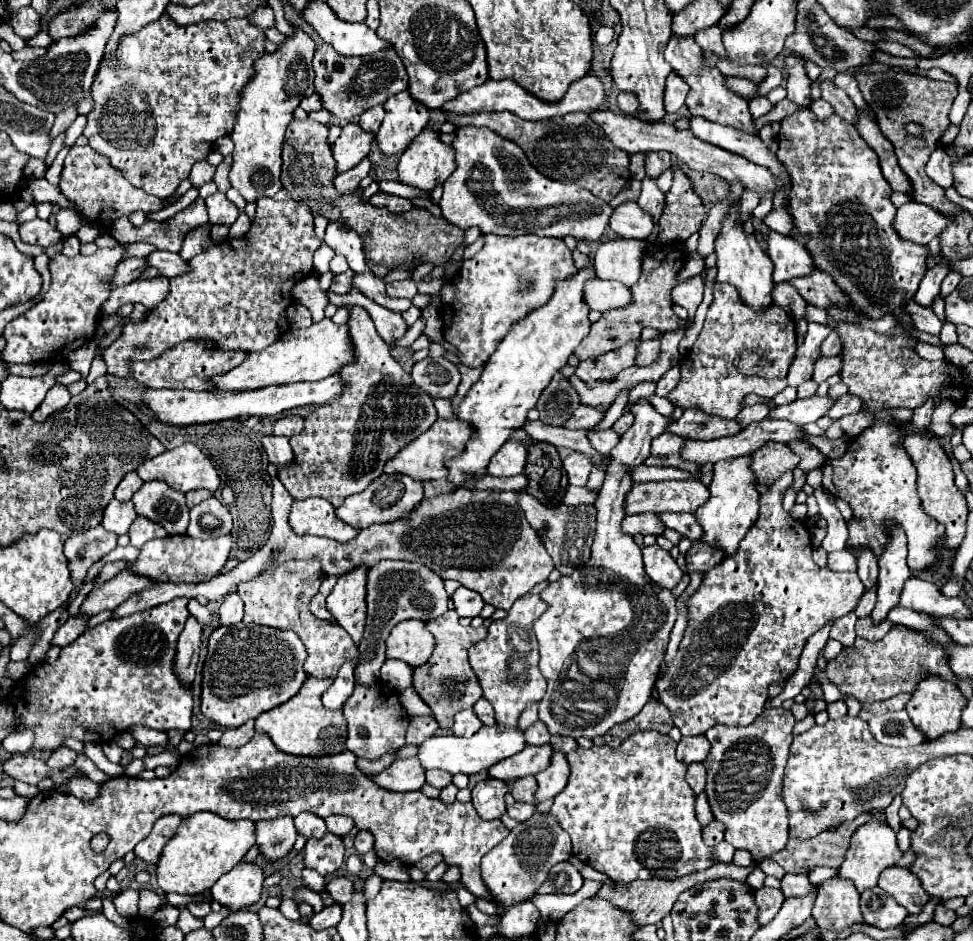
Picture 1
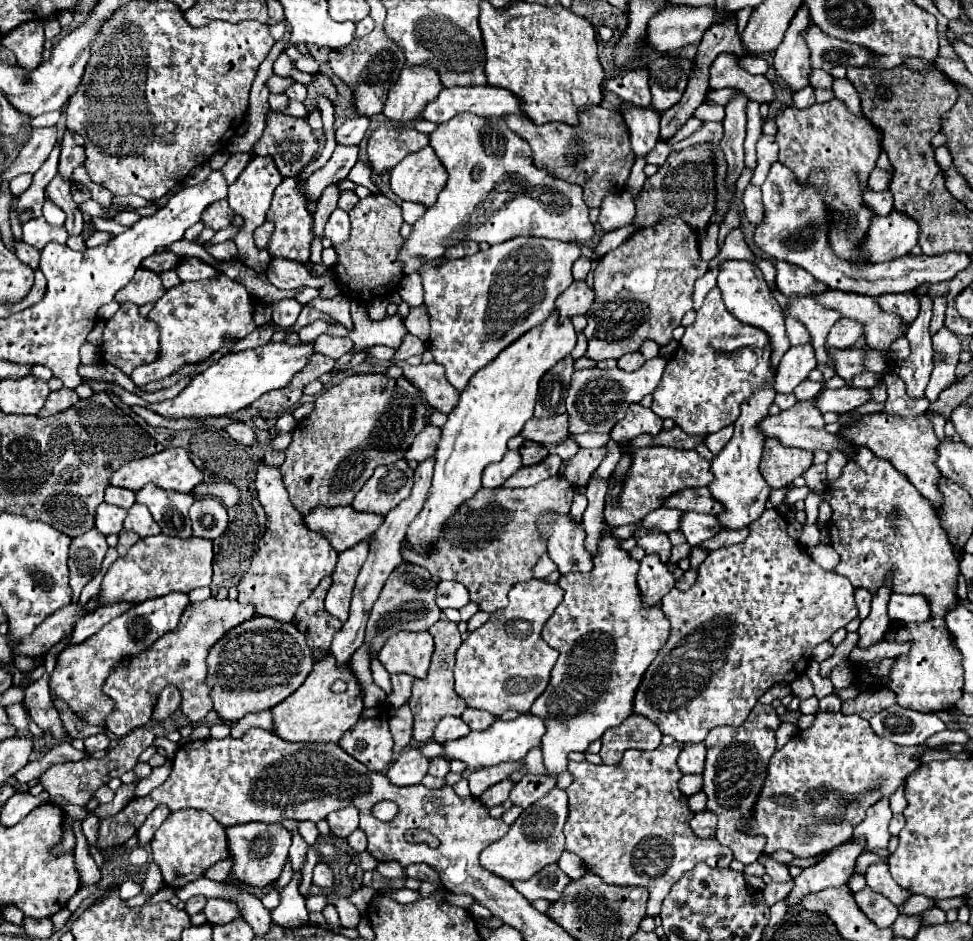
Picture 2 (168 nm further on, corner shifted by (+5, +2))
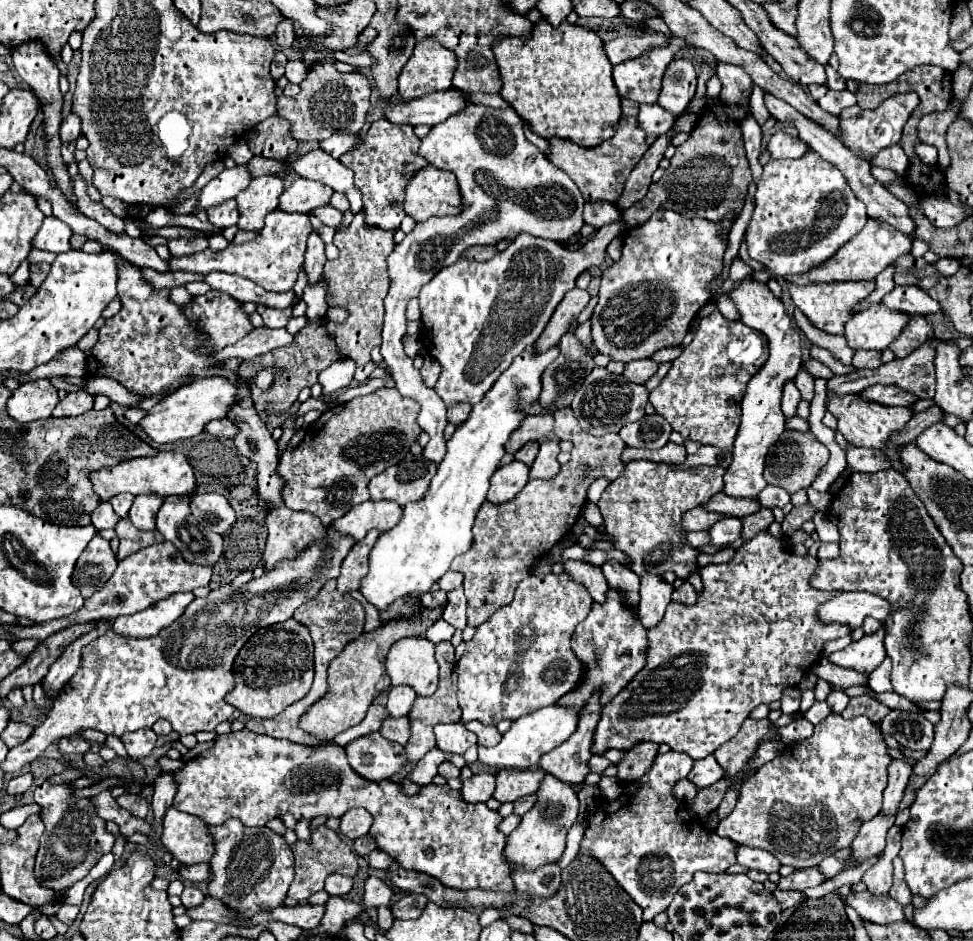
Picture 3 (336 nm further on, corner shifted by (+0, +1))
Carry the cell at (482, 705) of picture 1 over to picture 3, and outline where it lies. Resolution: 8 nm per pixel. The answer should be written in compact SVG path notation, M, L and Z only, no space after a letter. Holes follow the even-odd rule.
M467 722L465 728L475 732L479 738L479 744L483 746L495 746L501 740L501 732L495 726L483 726L481 722Z

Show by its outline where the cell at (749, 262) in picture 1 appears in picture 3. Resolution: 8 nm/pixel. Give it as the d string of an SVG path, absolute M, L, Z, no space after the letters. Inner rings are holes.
M747 276L731 292L727 292L727 296L731 298L731 302L735 302L735 306L739 306L743 324L767 336L769 360L763 364L763 370L759 370L759 374L755 374L747 384L747 392L741 402L741 410L743 410L741 426L733 444L733 460L723 478L725 480L723 492L735 498L759 500L759 492L767 486L763 478L765 456L785 430L785 418L781 412L781 392L783 392L783 384L791 380L801 368L801 338L797 330L791 326L791 318L785 312L783 302L773 296L767 284Z

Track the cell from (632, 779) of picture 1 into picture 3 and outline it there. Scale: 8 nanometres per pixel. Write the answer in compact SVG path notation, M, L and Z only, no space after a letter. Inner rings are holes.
M665 752L657 754L651 770L643 774L643 778L625 784L621 796L617 800L603 802L595 806L595 810L587 818L587 828L581 840L581 852L591 854L599 860L607 872L619 882L619 886L643 908L643 920L653 920L655 914L665 912L673 900L673 894L693 878L697 870L711 870L711 872L725 872L729 866L735 864L735 842L731 838L715 836L715 832L707 830L703 820L689 814L687 804L673 796L673 786L687 778L689 770L693 768L693 758L679 752Z

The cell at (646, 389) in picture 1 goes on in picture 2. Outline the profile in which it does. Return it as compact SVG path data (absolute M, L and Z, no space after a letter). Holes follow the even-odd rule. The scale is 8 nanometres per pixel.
M591 431L583 434L571 435L570 437L572 437L581 448L604 447L610 439L609 434L597 434Z

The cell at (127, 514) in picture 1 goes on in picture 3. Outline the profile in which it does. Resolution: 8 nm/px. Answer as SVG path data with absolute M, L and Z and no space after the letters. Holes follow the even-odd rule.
M101 502L101 504L95 508L91 520L93 520L93 526L95 526L97 530L107 530L107 528L115 528L121 518L115 514L115 510L113 510L113 506L111 506L109 502Z

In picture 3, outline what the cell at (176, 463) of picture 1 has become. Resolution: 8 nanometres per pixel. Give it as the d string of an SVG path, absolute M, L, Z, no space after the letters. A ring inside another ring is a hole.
M159 452L157 456L151 458L133 458L127 462L121 462L111 468L103 468L93 472L91 476L95 492L101 496L101 500L109 500L121 492L129 492L133 496L137 494L159 494L159 496L169 496L169 494L189 494L197 484L195 484L195 474L181 452Z

